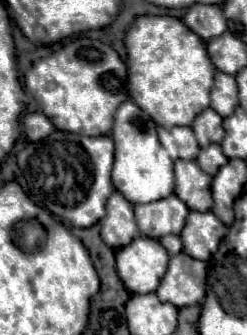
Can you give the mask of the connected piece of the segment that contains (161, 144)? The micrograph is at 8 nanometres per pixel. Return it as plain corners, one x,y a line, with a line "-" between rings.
125,100
115,114
111,136
117,144
113,164
115,190
119,190
131,204
145,204
173,194
173,160
183,158
177,158
177,146
168,129
155,125
151,116
145,114
133,100

